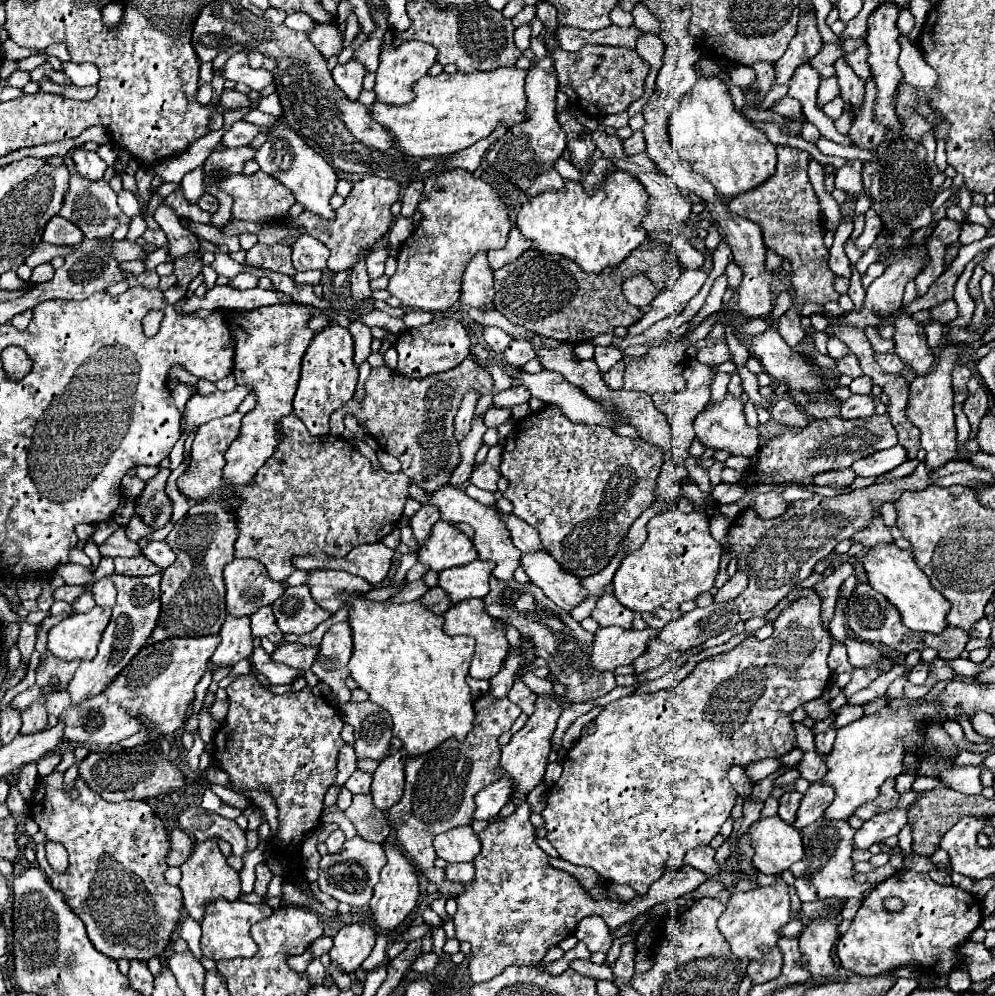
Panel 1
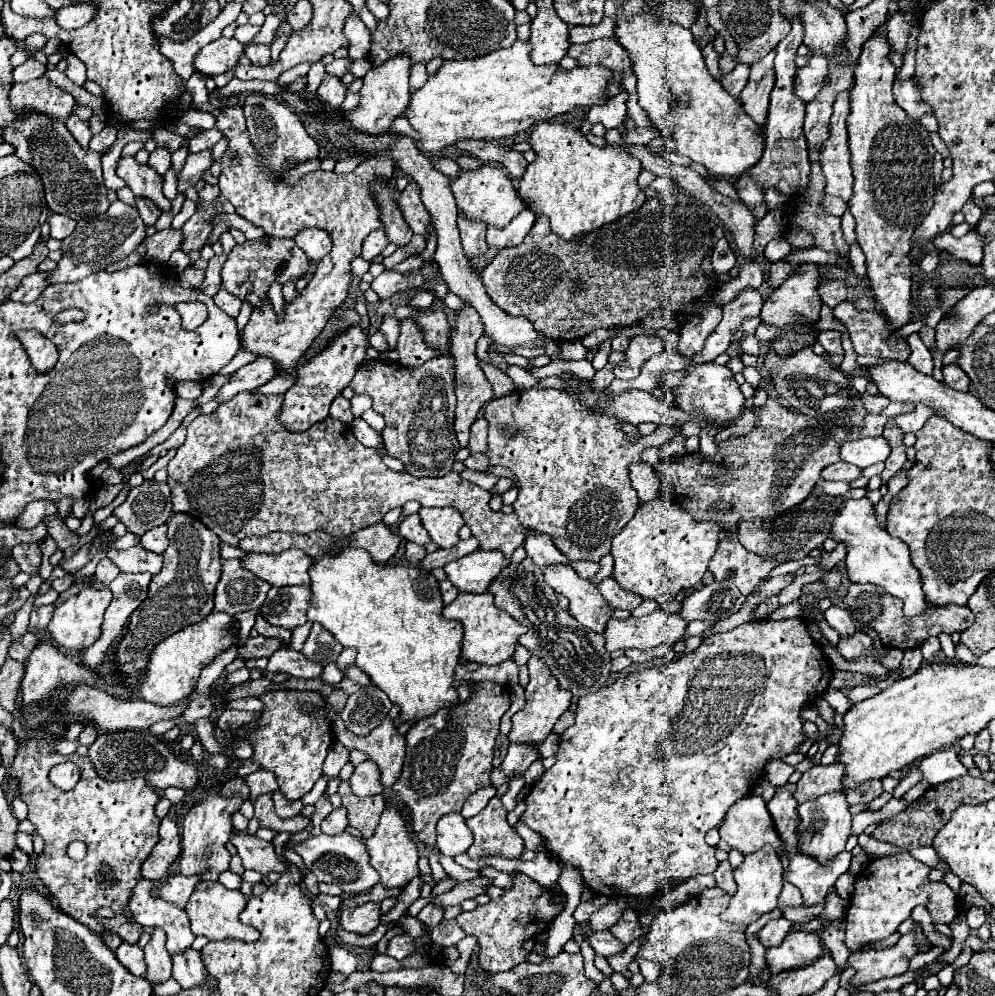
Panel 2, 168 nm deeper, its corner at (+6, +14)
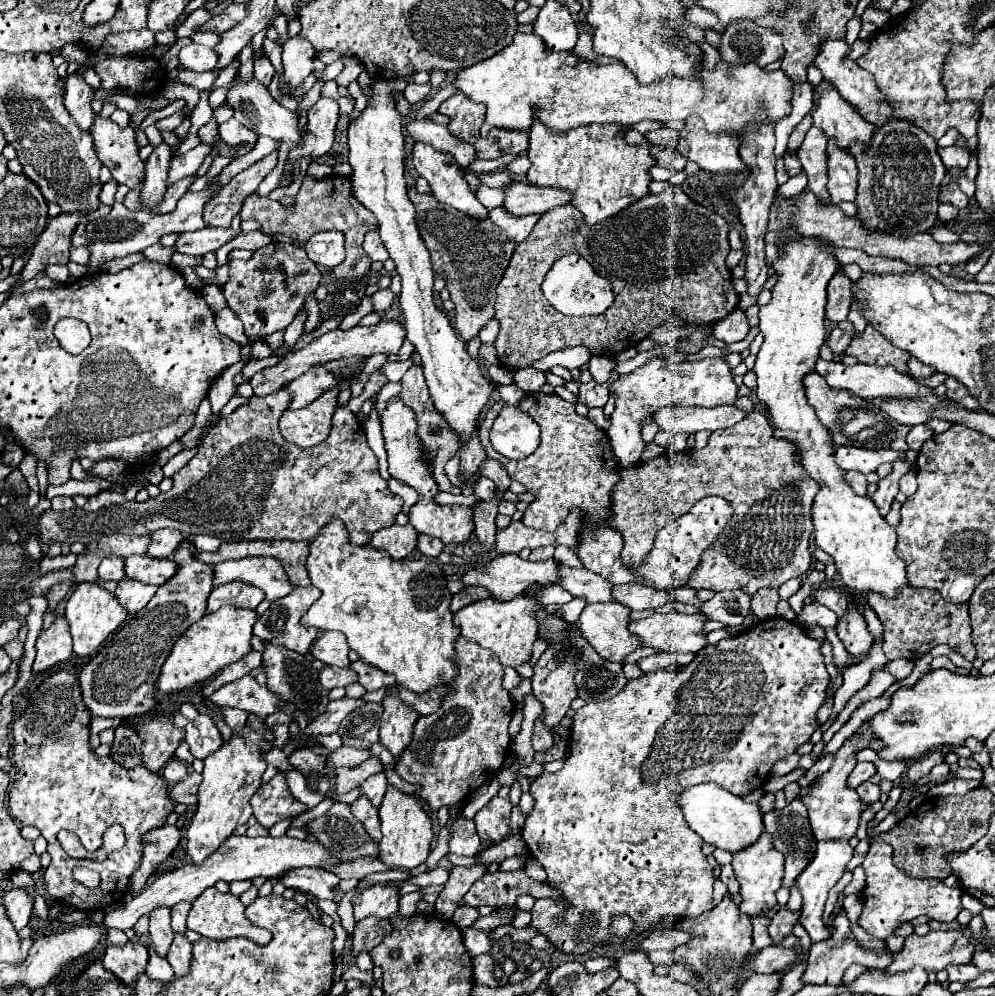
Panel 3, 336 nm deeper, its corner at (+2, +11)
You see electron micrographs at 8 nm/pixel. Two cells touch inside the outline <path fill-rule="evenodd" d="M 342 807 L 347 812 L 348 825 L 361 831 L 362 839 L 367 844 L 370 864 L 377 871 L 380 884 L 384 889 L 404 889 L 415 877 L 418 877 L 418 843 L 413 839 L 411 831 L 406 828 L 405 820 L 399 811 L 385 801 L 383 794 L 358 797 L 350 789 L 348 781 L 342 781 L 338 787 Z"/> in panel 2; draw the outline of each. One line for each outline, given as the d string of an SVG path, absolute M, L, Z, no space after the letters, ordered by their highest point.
M342 781L338 787L342 807L347 812L348 825L361 831L362 839L369 839L379 825L380 817L385 811L387 802L383 794L358 797L350 789L348 781Z
M387 804L382 813L379 825L369 839L365 839L370 855L370 864L377 871L380 884L384 889L404 889L415 877L418 877L418 843L413 839L411 831L406 828L404 818L392 805Z

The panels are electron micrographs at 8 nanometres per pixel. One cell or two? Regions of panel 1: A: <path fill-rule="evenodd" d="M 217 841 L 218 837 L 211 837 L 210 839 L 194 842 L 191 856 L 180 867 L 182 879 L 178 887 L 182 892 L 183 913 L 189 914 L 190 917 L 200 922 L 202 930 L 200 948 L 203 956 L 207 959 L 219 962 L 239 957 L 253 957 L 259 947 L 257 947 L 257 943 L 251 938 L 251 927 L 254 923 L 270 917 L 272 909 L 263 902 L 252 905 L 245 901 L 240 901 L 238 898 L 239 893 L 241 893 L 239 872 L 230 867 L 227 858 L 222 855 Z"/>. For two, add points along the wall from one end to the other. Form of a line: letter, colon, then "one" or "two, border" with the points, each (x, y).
A: two, border (237, 899), (228, 900), (224, 897), (218, 897), (212, 900), (204, 908), (200, 922)

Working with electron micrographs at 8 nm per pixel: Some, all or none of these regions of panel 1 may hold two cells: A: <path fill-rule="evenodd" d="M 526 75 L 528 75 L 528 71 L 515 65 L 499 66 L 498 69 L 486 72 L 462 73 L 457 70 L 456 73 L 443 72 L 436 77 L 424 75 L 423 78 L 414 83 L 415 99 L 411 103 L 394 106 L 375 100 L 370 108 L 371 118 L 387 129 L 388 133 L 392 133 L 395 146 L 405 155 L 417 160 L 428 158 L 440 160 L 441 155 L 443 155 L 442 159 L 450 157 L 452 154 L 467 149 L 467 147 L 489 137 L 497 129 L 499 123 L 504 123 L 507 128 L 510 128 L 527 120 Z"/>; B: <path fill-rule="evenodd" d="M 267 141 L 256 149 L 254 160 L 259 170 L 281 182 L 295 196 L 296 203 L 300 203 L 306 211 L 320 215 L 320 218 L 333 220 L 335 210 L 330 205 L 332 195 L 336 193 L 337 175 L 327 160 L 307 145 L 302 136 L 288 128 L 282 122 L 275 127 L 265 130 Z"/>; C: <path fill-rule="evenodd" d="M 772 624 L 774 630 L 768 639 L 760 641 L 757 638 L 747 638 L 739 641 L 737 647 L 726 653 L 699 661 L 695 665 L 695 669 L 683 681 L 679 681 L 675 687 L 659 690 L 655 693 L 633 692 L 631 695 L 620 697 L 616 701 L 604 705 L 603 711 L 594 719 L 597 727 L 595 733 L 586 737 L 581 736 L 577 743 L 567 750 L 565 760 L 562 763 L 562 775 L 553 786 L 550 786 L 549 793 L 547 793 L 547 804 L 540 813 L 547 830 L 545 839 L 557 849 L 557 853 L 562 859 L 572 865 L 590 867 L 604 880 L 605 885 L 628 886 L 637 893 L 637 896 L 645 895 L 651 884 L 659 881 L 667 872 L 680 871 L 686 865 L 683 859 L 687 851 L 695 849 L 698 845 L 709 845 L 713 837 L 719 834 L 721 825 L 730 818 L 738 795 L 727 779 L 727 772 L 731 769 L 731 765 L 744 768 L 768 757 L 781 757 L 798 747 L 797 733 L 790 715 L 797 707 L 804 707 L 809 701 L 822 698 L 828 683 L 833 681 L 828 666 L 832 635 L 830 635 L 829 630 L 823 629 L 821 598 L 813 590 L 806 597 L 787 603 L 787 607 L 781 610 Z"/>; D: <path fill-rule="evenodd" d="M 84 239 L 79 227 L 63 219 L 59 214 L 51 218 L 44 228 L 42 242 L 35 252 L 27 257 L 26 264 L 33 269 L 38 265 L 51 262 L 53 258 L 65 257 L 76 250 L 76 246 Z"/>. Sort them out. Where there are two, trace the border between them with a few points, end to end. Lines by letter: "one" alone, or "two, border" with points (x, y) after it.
A: one
B: one
C: one
D: two, border (42, 242), (59, 245), (75, 246)

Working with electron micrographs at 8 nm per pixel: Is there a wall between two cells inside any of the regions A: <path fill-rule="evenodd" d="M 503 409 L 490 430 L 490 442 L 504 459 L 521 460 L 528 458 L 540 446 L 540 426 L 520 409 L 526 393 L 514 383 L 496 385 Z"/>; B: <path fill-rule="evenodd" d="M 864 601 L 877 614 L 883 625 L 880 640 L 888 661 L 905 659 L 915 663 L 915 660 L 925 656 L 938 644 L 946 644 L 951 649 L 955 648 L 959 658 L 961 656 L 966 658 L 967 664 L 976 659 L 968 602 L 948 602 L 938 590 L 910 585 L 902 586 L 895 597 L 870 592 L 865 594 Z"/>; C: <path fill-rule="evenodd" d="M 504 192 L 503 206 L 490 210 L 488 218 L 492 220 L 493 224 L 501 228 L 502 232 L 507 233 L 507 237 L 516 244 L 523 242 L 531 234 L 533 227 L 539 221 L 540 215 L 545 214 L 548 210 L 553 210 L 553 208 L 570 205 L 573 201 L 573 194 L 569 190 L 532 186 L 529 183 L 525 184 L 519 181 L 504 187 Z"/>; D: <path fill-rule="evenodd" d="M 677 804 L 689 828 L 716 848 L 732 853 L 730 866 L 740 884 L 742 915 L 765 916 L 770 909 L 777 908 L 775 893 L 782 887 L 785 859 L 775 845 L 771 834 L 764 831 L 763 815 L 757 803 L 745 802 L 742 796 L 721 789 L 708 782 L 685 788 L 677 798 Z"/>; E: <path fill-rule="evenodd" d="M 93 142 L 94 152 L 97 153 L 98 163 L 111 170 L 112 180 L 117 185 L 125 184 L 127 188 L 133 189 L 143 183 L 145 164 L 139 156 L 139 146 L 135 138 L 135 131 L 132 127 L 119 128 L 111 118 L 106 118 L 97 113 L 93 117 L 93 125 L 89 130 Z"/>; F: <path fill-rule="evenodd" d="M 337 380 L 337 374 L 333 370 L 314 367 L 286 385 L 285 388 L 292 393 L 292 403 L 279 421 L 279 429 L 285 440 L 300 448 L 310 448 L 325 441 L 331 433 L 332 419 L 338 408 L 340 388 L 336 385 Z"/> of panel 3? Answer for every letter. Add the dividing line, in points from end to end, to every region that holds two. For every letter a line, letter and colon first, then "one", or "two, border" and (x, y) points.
A: one
B: one
C: two, border (501, 207), (504, 207), (514, 215), (530, 213), (537, 213), (539, 215)
D: two, border (763, 830), (755, 841), (732, 853)
E: one
F: two, border (336, 386), (331, 390), (325, 391), (311, 403), (299, 409), (289, 408)

